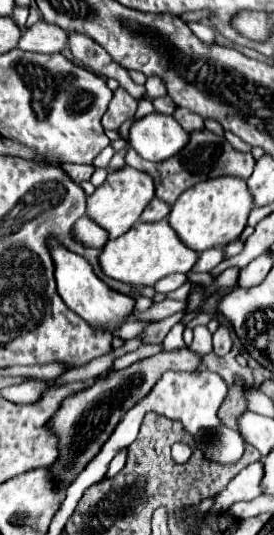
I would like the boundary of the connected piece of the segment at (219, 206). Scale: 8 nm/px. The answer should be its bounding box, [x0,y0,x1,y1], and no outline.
[169,177,253,253]

